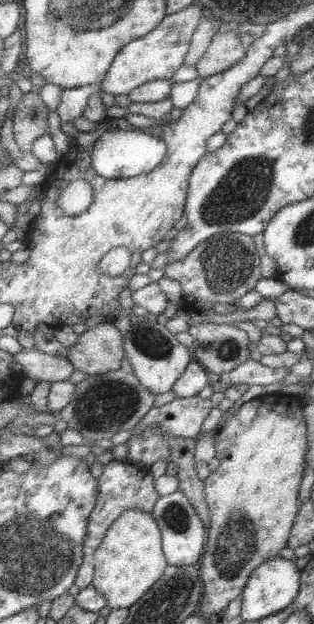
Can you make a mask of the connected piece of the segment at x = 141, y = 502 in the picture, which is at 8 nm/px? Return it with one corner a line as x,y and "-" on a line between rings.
111,460
103,465
101,475
97,478
97,497
94,508
90,512
81,548
85,560
90,559
93,551
100,545
105,531
114,519
124,510
142,510
151,513
155,502
159,499
153,486
152,475
148,468
134,465
130,461

